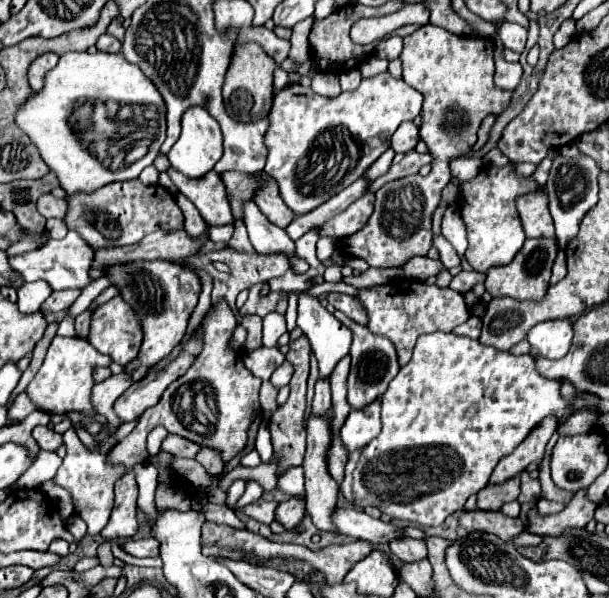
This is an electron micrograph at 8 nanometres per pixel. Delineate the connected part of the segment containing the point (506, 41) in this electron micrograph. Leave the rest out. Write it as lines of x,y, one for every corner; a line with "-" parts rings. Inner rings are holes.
503,22
499,26
499,38
501,38
501,42
503,42
505,48
515,50
515,52
523,52
525,40
527,40
527,28
523,28
521,24

